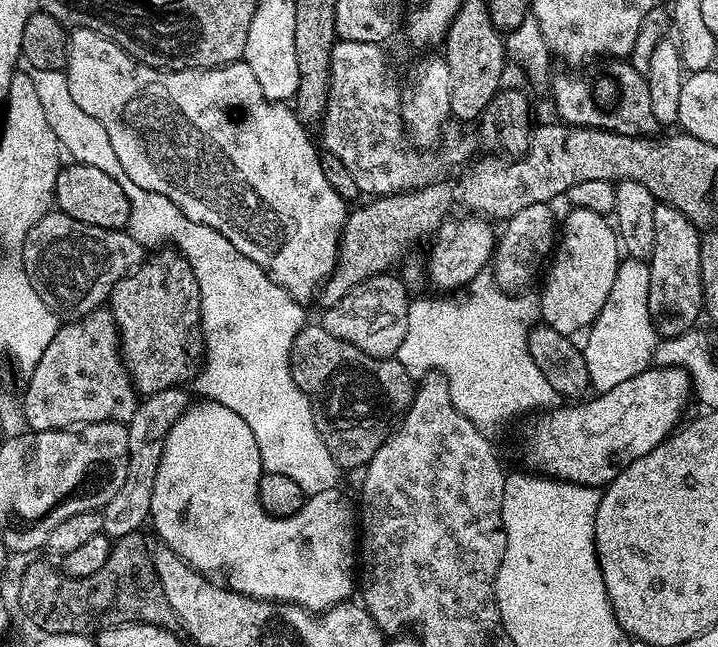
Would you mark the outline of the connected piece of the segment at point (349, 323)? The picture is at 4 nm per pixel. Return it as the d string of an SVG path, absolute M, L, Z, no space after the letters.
M396 274L369 276L358 287L350 289L338 302L334 302L334 306L324 308L322 327L330 334L334 334L334 338L342 338L342 342L350 342L350 346L358 346L358 350L362 350L366 354L381 358L395 357L398 346L402 346L402 338L406 338L410 288L399 275L392 275Z

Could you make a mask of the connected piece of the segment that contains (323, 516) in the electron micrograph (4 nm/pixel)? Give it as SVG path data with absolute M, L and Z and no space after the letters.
M207 398L199 401L201 404L193 403L174 422L172 429L166 434L166 442L162 450L162 462L158 466L158 478L154 478L154 494L150 498L151 527L156 527L156 532L161 536L163 547L174 550L181 560L185 560L190 567L197 572L205 574L216 574L221 572L228 576L227 587L234 592L241 592L244 596L255 596L257 600L274 600L286 604L296 604L300 608L307 608L313 614L319 614L335 604L343 604L349 599L348 596L354 592L354 569L358 564L358 516L354 511L354 504L347 500L340 493L339 487L330 490L322 490L318 497L318 502L313 506L305 506L298 510L298 514L293 516L268 516L266 510L262 510L262 502L258 502L258 482L262 475L260 466L260 455L258 454L258 442L254 442L254 434L250 431L250 426L234 414L226 406L216 404Z

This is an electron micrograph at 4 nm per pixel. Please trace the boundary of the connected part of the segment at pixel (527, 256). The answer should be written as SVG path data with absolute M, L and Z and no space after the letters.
M551 203L526 206L526 210L518 210L518 214L514 214L503 225L504 233L499 233L490 261L490 271L503 291L516 294L527 289L524 287L536 275L541 275L546 261L553 255L558 239L558 216L556 218L552 213L552 207Z

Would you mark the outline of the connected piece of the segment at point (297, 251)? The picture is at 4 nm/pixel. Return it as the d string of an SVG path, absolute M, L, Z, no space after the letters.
M74 28L68 32L66 75L74 103L82 110L86 110L90 118L102 122L106 135L110 137L110 146L114 146L118 163L121 164L122 170L126 170L126 175L129 176L130 182L134 182L134 186L142 186L142 190L150 190L154 194L162 194L170 198L170 202L174 202L174 206L178 206L178 210L182 210L186 218L218 230L218 234L222 234L222 238L226 238L230 246L246 254L250 262L258 262L258 266L264 268L265 274L289 292L299 304L307 305L308 299L311 296L313 299L319 293L324 281L336 269L336 256L340 252L340 235L350 208L346 200L340 197L338 191L327 182L326 175L322 172L321 153L314 140L312 145L312 140L308 137L309 129L298 119L295 111L287 103L276 103L266 98L250 66L237 62L224 64L220 68L187 68L177 72L164 72L160 68L151 68L138 62L129 52L119 48L113 40L106 39L94 30Z

